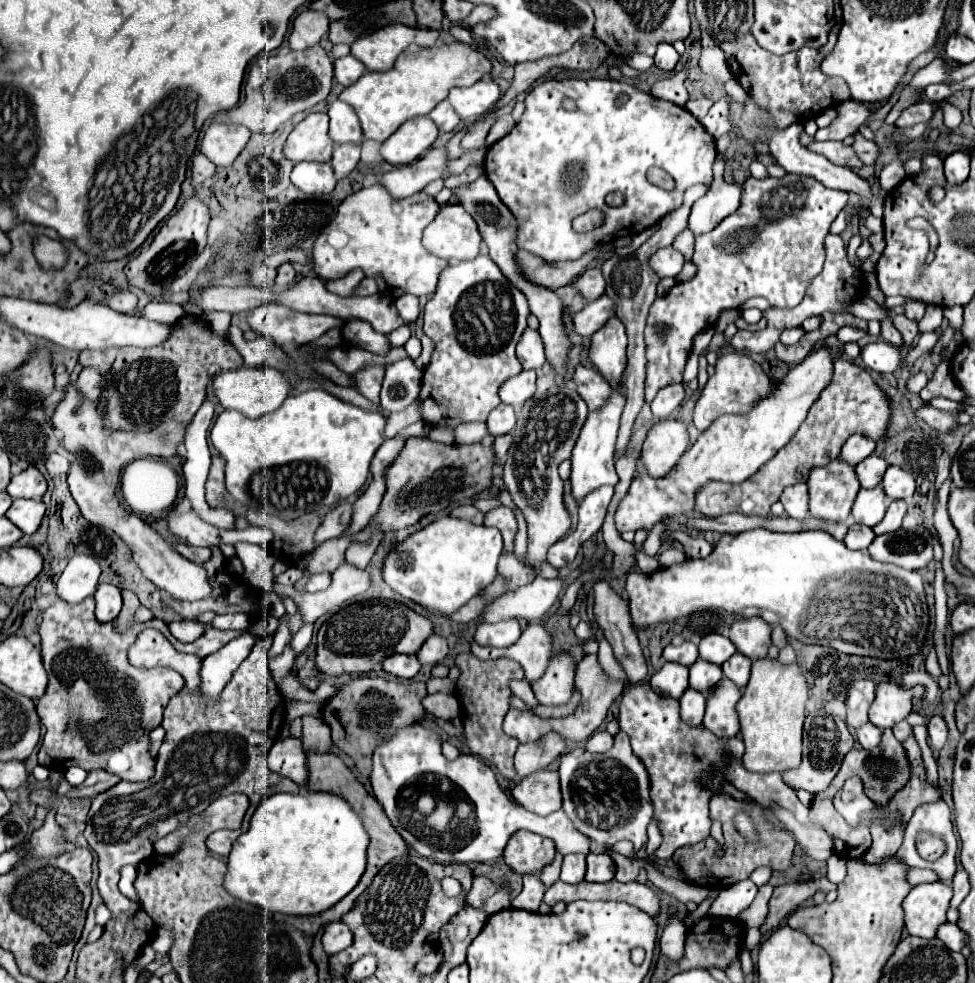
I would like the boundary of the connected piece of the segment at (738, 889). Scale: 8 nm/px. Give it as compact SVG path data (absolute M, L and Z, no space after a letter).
M743 880L719 891L717 900L713 902L709 914L723 918L737 918L757 894L757 886L751 880Z

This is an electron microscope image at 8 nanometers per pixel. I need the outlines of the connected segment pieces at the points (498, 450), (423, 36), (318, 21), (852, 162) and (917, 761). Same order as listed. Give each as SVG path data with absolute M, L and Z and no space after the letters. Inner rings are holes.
M509 434L495 438L495 442L493 442L493 450L495 450L495 458L497 458L497 462L501 462L501 458L503 458L503 454L507 452L509 444L511 444L511 436L509 436Z
M389 24L385 28L379 28L377 32L363 36L351 44L351 54L365 64L367 70L389 70L395 62L395 58L409 46L409 44L421 44L421 46L435 46L439 40L439 32L423 26L405 26L405 24Z
M305 10L293 20L293 28L289 34L289 44L293 50L305 50L309 46L315 46L321 36L325 36L329 30L329 18L323 12Z
M813 140L807 146L811 152L823 154L827 160L831 160L837 166L849 166L849 168L861 168L861 160L857 160L855 152L851 146L845 146L841 142L833 142L833 140L825 140L825 142L817 142Z
M909 736L903 742L903 748L907 752L907 758L911 760L911 778L907 782L905 790L899 790L893 800L887 804L891 810L899 810L903 814L903 822L907 822L915 808L921 806L923 802L933 802L937 798L941 798L941 790L927 784L925 780L925 772L923 772L923 764L921 764L921 750L917 746L917 740L913 736Z

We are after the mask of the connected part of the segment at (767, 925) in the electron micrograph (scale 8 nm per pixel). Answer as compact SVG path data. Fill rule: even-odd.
M809 880L777 886L769 900L769 914L763 926L759 928L761 934L773 932L783 918L787 918L793 910L797 910L805 900L809 900L819 890L827 890L827 880Z

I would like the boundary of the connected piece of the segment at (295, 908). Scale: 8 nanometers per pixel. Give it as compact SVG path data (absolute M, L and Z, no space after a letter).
M329 792L265 798L227 862L225 890L243 902L289 916L313 916L347 896L365 872L369 836L355 812Z

